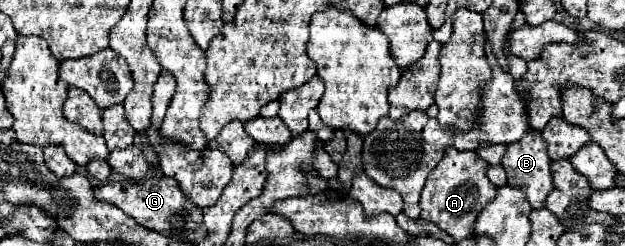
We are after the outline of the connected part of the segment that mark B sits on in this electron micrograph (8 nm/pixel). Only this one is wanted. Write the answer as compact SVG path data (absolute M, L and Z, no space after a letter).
M530 129L530 133L526 133L520 141L506 145L506 153L502 157L502 167L504 167L506 175L508 175L508 185L522 189L528 203L534 209L542 209L546 205L548 193L554 189L552 167L550 165L552 165L552 161L550 161L548 153L546 153L546 141L544 141L542 133L534 131L534 129Z

